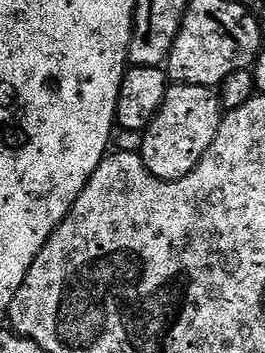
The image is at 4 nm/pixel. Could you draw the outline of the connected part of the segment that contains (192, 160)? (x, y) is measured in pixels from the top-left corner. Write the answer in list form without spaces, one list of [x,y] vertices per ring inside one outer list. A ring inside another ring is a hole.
[[[173,84],[167,90],[162,108],[148,125],[148,138],[144,141],[144,161],[152,172],[151,176],[162,181],[176,181],[193,173],[210,143],[214,143],[214,135],[220,131],[221,116],[221,94],[215,88]]]

